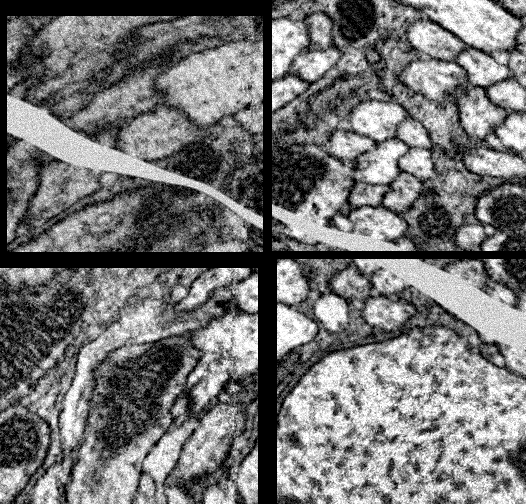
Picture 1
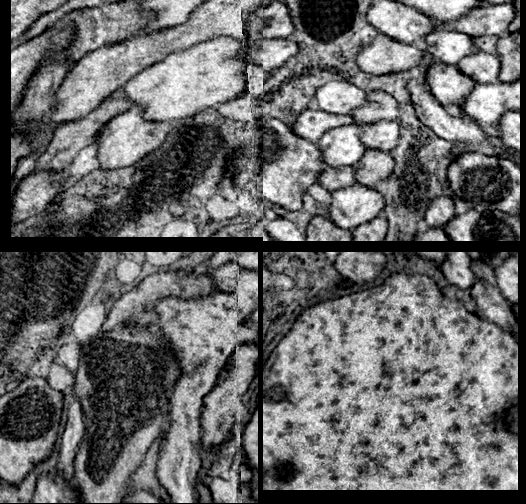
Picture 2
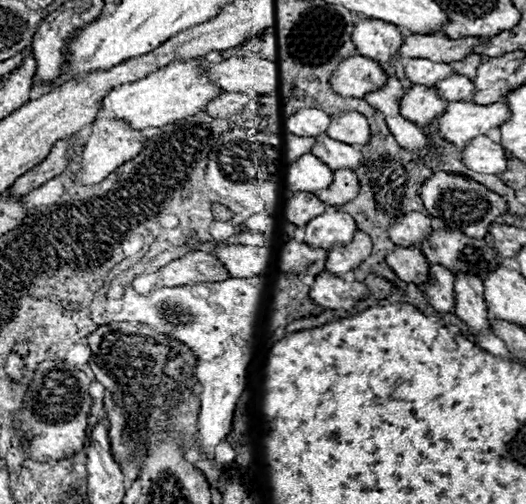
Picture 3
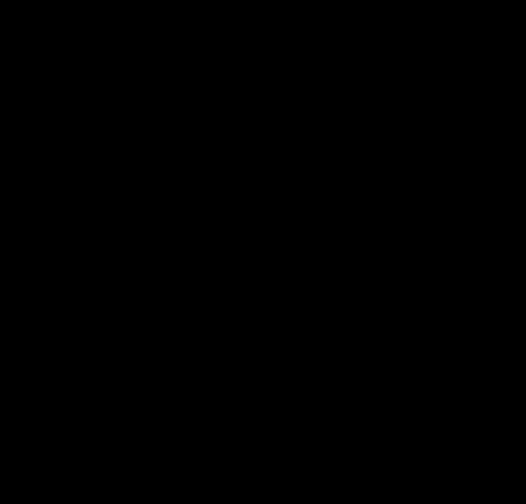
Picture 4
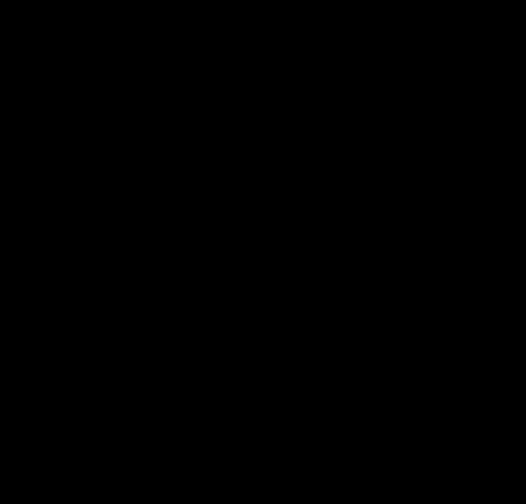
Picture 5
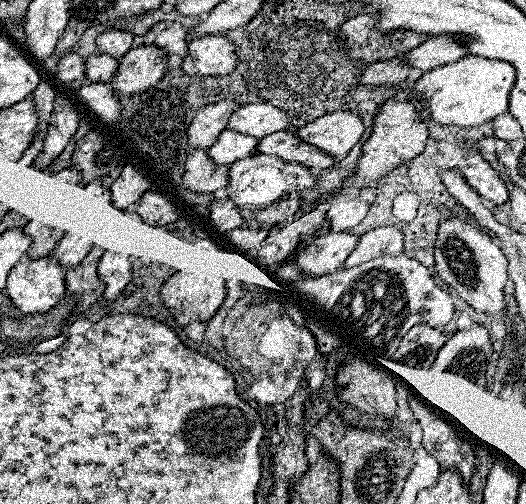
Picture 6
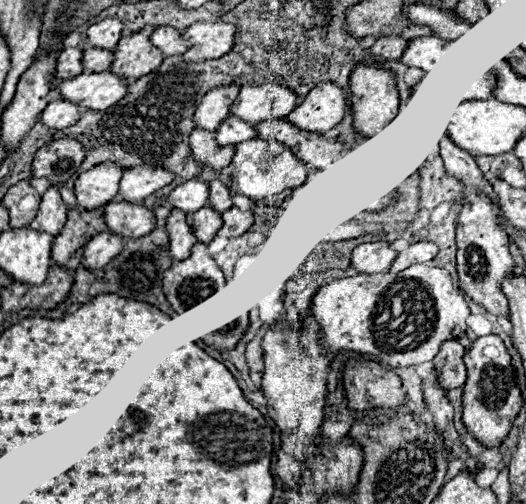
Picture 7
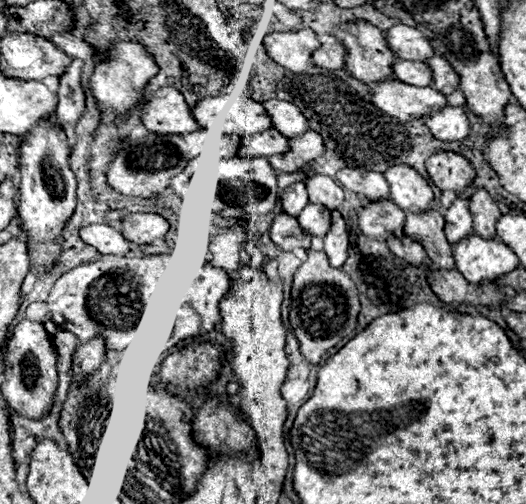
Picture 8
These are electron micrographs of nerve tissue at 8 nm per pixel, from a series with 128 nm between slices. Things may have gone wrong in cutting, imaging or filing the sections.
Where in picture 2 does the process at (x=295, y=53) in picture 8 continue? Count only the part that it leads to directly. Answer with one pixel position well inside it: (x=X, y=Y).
(x=385, y=56)

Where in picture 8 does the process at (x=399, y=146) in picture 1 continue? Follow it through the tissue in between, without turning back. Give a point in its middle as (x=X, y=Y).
(x=247, y=188)

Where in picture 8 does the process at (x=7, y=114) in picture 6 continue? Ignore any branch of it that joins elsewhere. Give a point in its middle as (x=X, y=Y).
(x=519, y=152)

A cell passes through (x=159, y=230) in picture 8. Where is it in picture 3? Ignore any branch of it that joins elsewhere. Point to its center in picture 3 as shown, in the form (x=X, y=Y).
(x=242, y=261)

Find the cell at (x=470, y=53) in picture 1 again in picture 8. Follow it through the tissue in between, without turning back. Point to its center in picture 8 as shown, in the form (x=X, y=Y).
(x=410, y=44)

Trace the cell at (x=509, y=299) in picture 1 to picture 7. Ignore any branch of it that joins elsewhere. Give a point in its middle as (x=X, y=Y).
(x=99, y=250)

